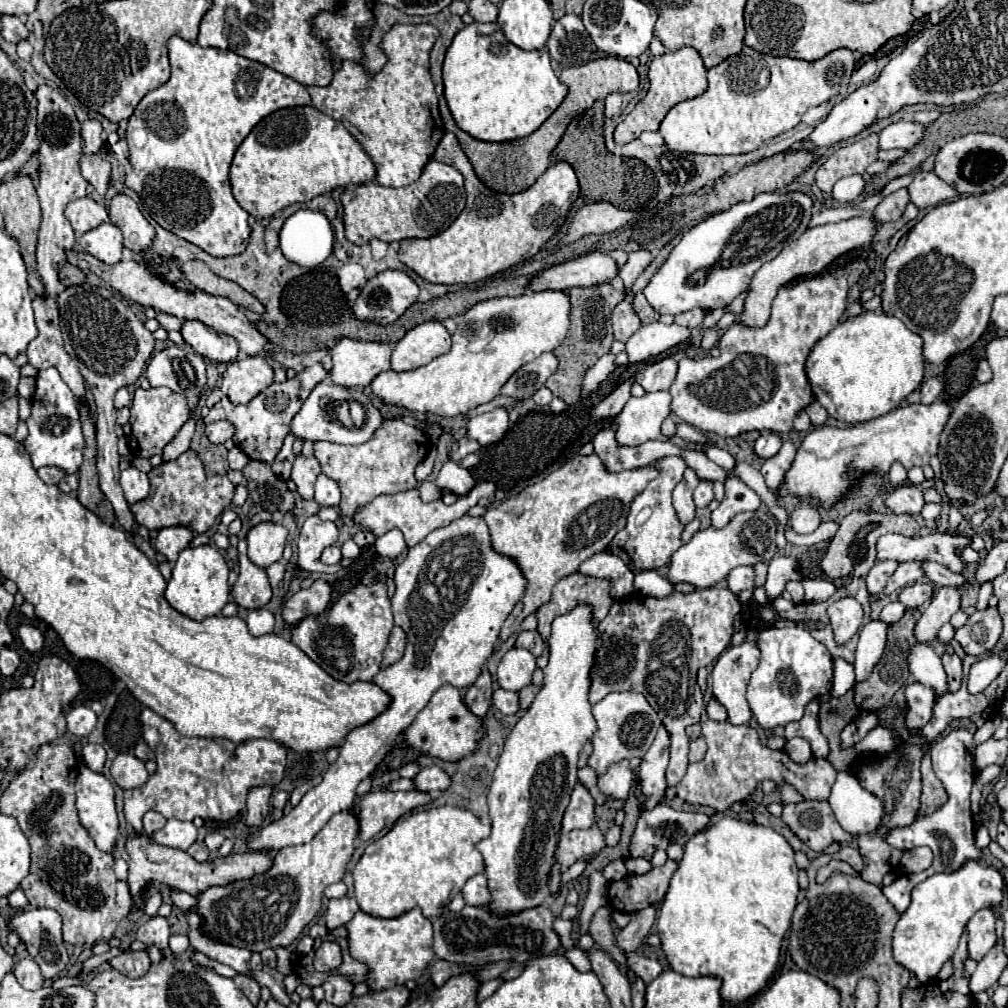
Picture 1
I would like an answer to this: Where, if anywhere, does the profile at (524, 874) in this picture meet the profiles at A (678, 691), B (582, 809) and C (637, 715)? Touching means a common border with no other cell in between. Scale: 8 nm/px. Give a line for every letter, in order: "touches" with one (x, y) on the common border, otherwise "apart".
A: touches (592, 664)
B: touches (566, 807)
C: touches (595, 721)

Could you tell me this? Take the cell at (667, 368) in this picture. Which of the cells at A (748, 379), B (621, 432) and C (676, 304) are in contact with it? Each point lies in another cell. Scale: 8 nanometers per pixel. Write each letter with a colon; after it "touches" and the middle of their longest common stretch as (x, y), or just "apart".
A: touches (676, 374)
B: touches (658, 390)
C: apart

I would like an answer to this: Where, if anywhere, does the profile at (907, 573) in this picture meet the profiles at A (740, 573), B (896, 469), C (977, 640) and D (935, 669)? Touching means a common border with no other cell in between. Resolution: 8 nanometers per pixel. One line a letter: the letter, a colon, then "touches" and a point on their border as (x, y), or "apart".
A: apart
B: apart
C: apart
D: apart

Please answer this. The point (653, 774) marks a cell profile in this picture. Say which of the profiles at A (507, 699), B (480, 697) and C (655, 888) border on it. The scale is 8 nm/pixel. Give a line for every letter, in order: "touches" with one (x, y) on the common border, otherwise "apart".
A: apart
B: apart
C: apart

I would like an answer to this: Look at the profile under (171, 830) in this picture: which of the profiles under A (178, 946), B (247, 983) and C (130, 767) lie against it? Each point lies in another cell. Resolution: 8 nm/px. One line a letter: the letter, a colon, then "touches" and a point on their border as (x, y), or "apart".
A: apart
B: apart
C: apart

